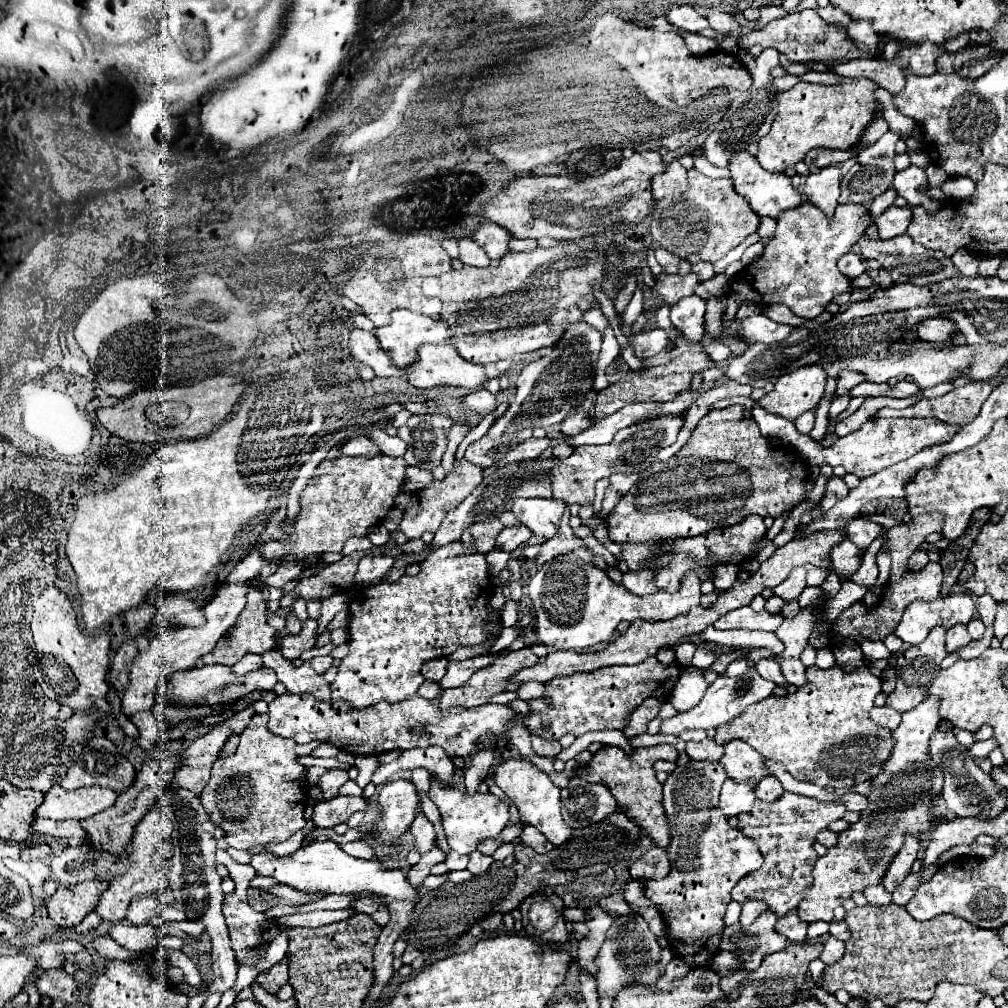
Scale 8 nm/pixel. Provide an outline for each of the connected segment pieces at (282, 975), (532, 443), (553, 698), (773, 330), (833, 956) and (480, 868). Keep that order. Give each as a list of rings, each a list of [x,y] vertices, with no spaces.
[[[283,957],[283,959],[281,959],[279,963],[275,963],[269,971],[257,975],[255,981],[257,981],[263,989],[267,989],[271,995],[275,995],[275,993],[279,991],[279,987],[287,983],[287,963],[289,963],[289,959]]]
[[[531,437],[525,440],[523,443],[517,445],[515,449],[511,449],[511,451],[509,451],[509,453],[507,453],[503,459],[497,461],[493,467],[499,468],[515,461],[535,459],[548,448],[551,441],[552,440],[547,437]]]
[[[655,657],[639,665],[613,665],[589,673],[573,673],[567,677],[551,679],[545,695],[529,701],[529,715],[525,727],[545,739],[561,739],[565,733],[583,735],[589,731],[623,729],[625,717],[643,703],[645,697],[667,697],[681,675],[681,665],[661,665]]]
[[[753,315],[753,317],[749,317],[749,319],[745,319],[745,321],[741,323],[741,333],[743,333],[743,337],[745,337],[747,341],[751,341],[751,343],[759,341],[759,343],[767,343],[767,345],[785,341],[787,335],[789,335],[793,329],[795,329],[795,327],[775,323],[775,321],[771,321],[769,317],[765,317],[765,315]]]
[[[833,935],[825,941],[825,949],[823,949],[823,953],[821,953],[821,961],[825,963],[825,965],[831,965],[831,963],[835,963],[835,961],[839,961],[841,957],[843,957],[843,953],[845,953],[845,943],[843,941],[839,941],[839,939],[835,939]]]
[[[473,851],[473,853],[469,855],[469,865],[467,865],[467,871],[469,871],[471,875],[479,875],[479,873],[487,871],[487,869],[489,869],[489,865],[491,865],[493,861],[495,861],[493,857],[487,857],[487,855],[481,855],[481,853]]]

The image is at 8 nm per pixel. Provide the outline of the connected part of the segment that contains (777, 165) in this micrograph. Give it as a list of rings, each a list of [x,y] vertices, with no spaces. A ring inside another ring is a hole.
[[[845,79],[839,85],[811,85],[811,83],[797,83],[793,89],[783,91],[779,101],[779,111],[773,119],[771,131],[759,141],[757,159],[761,159],[763,169],[771,171],[785,171],[795,167],[803,161],[805,153],[815,147],[839,149],[847,151],[857,141],[861,131],[873,119],[869,111],[873,111],[873,89],[877,89],[871,79]]]

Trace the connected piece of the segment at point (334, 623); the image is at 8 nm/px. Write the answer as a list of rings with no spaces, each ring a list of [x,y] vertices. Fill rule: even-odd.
[[[341,611],[339,612],[334,619],[327,625],[326,631],[331,632],[335,629],[347,629],[349,625],[349,612]]]

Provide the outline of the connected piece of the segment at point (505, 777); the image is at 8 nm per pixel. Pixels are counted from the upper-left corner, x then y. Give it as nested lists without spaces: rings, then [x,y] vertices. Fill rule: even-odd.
[[[507,759],[497,767],[493,779],[495,779],[495,785],[517,805],[521,813],[521,821],[537,827],[547,837],[549,843],[559,847],[573,835],[573,829],[563,821],[563,815],[561,815],[559,787],[533,763],[523,759]]]

